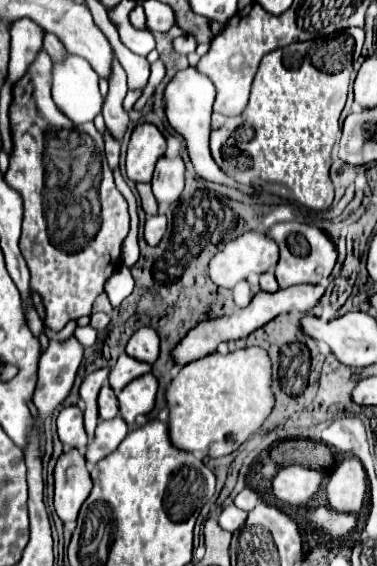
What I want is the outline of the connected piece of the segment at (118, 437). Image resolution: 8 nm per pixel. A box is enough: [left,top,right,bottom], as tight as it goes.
[86,415,128,465]

